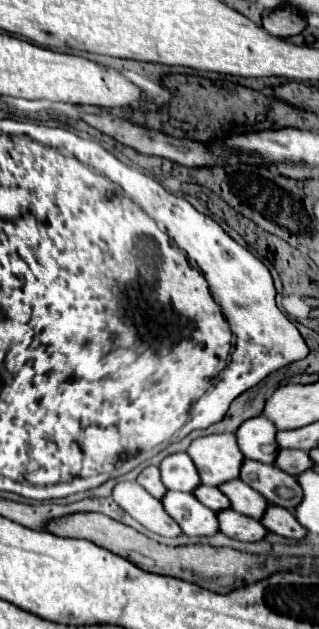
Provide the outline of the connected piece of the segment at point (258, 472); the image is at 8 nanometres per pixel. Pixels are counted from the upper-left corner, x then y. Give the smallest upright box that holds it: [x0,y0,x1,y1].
[240,459,302,511]

